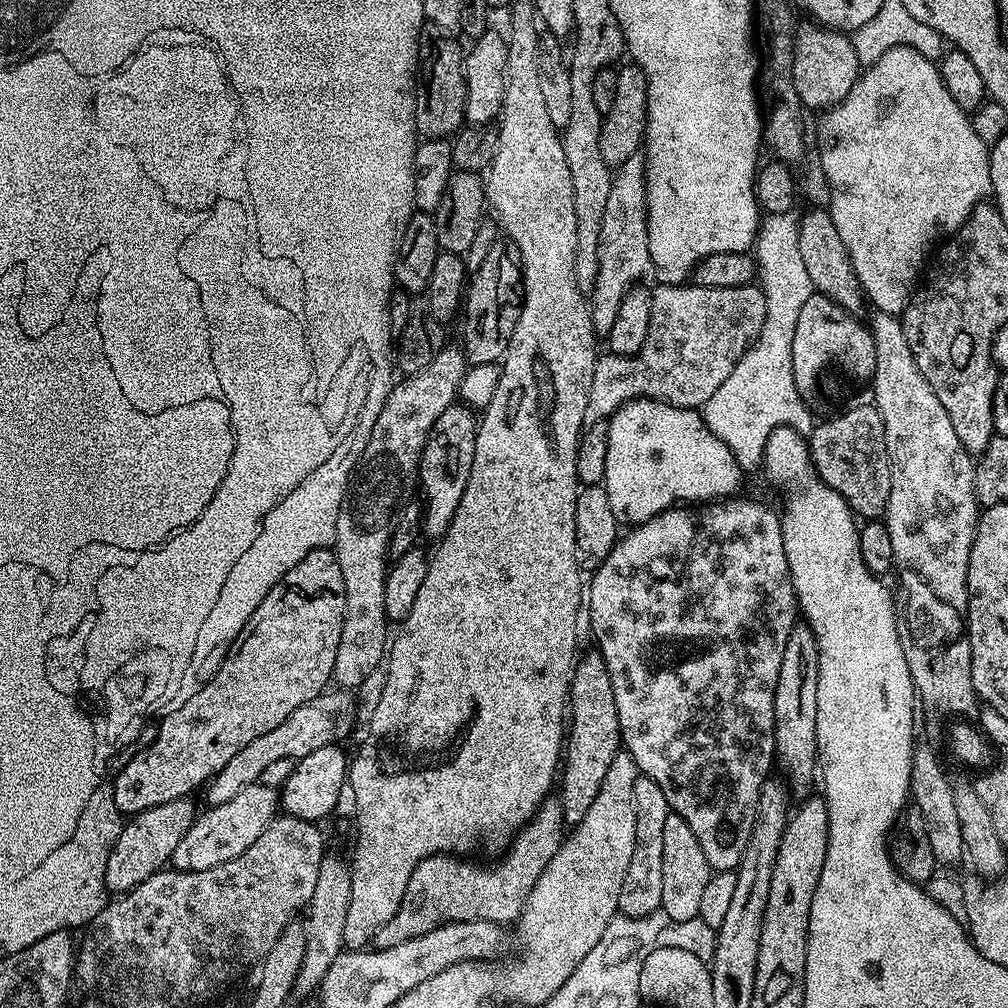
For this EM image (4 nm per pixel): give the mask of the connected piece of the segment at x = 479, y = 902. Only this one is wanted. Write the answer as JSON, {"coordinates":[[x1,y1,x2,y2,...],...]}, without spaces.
{"coordinates":[[549,798,537,808,535,816,515,833,512,849,505,854,501,864,483,868,480,864,467,864,464,861,467,859,452,854,431,856,418,862,414,874,410,874,410,882,406,882,406,894,402,894,398,914,376,931,375,947,381,949,404,944,455,920,485,920,501,926,519,921,530,890,534,890,542,870,546,870,550,858,554,858,560,849,565,835,564,808,555,799]]}

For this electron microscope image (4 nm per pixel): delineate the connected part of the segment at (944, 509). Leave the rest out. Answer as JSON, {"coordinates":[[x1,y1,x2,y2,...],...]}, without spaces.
{"coordinates":[[873,311,871,315,870,327,876,361,870,387,876,395,876,409,882,414,886,426,886,450,890,454,892,471,890,502,884,511,882,523,890,530,896,564,909,568,909,573,919,576,932,589,967,589,970,550,974,546,976,523,980,521,982,511,982,505,976,499,976,469,973,457,964,449,962,442,958,442,958,434,954,434,954,422,950,422,946,406,938,402,938,394,934,394,922,370,918,370,918,362,914,362,910,342,906,342,901,317,878,311]]}

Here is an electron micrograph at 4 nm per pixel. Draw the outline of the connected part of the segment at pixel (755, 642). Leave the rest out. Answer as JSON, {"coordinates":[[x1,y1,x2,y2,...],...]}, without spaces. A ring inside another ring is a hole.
{"coordinates":[[736,499,709,503,701,507,704,508,701,512,687,512,684,509,687,507,673,506,646,522,629,527,617,539,599,568,591,573,592,585,586,588,586,616,592,619,592,632,596,635,595,647,604,655,610,682,614,686,614,702,618,706,623,747,632,756,639,771,658,782,662,794,666,794,669,809,681,816,690,830,694,830,694,838,698,838,698,846,702,846,702,854,706,854,706,862,713,872,731,872,739,868,742,850,746,850,746,842,750,842,760,791,765,780,769,779,771,772,768,771,774,768,774,694,778,686,778,670,782,670,782,654,786,654,790,630,798,620,796,591,782,542,781,517,777,513,775,516,766,505,756,500]]}

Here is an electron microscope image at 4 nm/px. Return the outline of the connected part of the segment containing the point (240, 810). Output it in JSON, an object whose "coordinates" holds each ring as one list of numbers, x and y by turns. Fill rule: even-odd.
{"coordinates":[[257,782,246,786,246,790,234,794,234,798,230,798,230,802,213,805,207,809,209,812,201,811,192,821,190,830,175,847,170,861,171,867,178,872,210,870,214,866,222,866,222,862,230,862,234,858,238,858,238,854,242,854,247,848,254,846,254,842,258,842,258,834,262,834,262,830,266,830,266,826,278,812,277,789,275,787,272,789,270,785,264,783]]}

